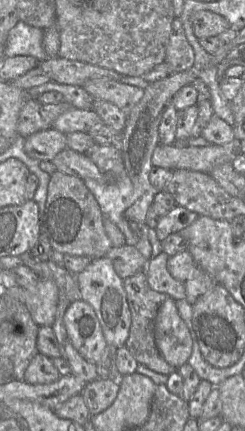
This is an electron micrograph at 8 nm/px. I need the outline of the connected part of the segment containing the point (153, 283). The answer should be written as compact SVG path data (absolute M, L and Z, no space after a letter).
M162 251L155 257L148 260L144 269L149 286L157 291L166 294L174 300L186 298L184 285L172 277L167 269L169 256Z

